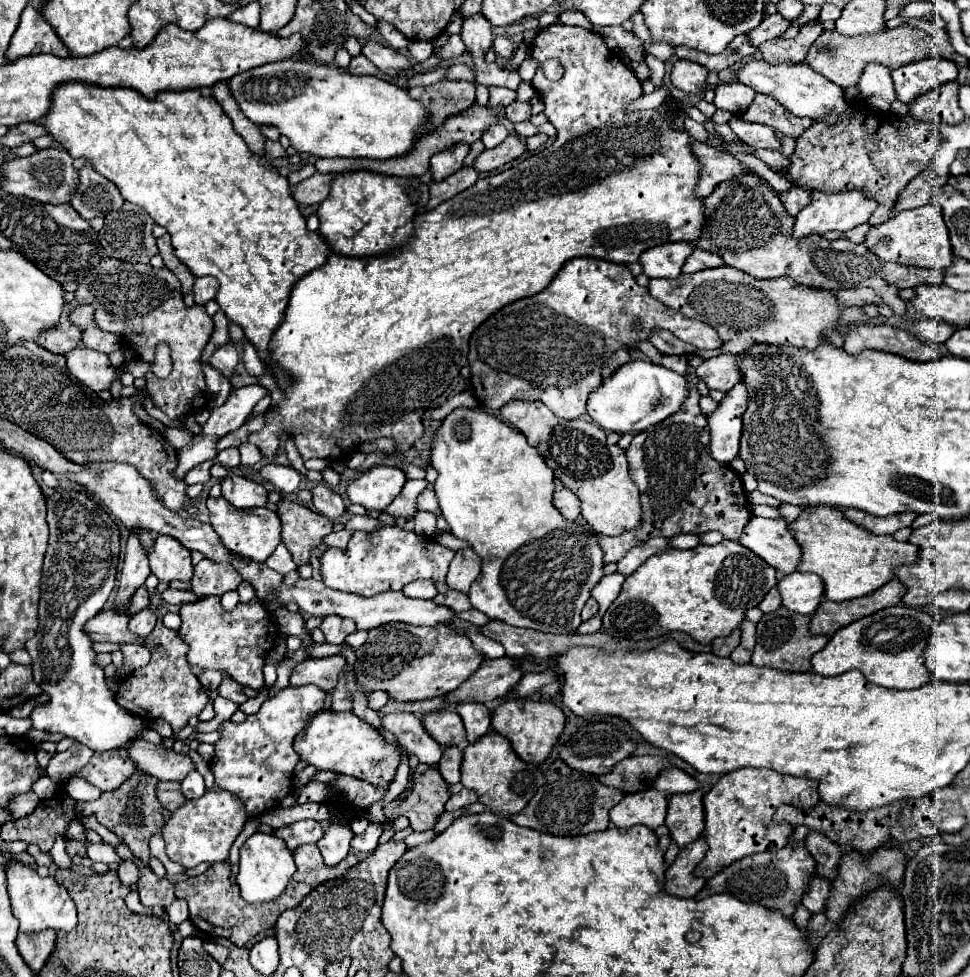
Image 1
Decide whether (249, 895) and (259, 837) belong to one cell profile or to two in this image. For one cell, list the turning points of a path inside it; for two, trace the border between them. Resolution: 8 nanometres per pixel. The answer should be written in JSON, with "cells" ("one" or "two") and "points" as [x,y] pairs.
{"cells":"one","points":[[249,892]]}

